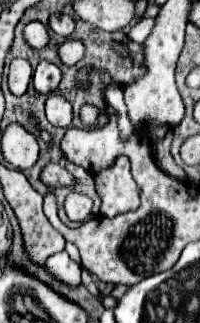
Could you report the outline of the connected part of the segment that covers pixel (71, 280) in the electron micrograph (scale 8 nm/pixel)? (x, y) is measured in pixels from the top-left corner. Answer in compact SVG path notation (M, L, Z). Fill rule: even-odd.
M66 250L58 252L58 254L52 254L48 260L46 260L46 268L50 270L50 274L60 280L62 284L68 284L68 286L78 286L80 284L80 274L82 274L82 266L72 260L68 256Z

